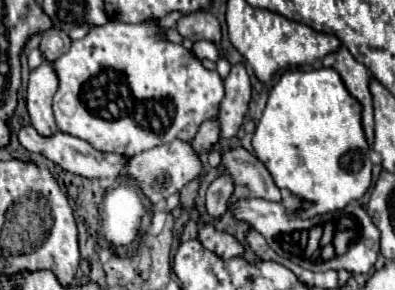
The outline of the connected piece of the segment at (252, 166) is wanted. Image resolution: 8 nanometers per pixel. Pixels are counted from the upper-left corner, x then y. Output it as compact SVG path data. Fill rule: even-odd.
M236 148L236 150L224 152L222 162L236 184L230 202L238 200L238 198L246 198L246 196L282 202L280 190L274 184L270 172L254 154L246 152L244 148Z

